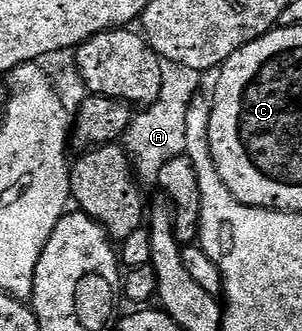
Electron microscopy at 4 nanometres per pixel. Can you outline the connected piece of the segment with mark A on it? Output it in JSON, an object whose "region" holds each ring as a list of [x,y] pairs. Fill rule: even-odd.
{"region":[[[164,88],[160,92],[158,101],[154,102],[150,107],[147,107],[141,113],[143,114],[141,118],[136,116],[131,119],[130,126],[127,128],[125,136],[122,139],[122,145],[125,147],[126,153],[131,159],[135,160],[135,171],[143,183],[155,183],[159,178],[160,169],[164,164],[172,159],[185,155],[187,148],[187,112],[194,96],[195,91],[193,89],[170,90],[170,88]]]}

